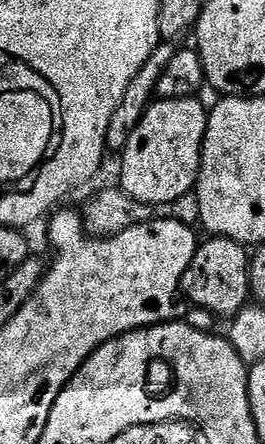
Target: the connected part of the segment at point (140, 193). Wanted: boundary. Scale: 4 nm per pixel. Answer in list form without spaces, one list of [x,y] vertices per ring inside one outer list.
[[[199,98],[162,99],[153,102],[135,128],[120,155],[122,175],[119,189],[134,201],[148,203],[160,209],[162,205],[177,203],[184,195],[193,194],[196,177],[200,174],[200,150],[204,144],[204,133],[208,124],[208,111],[200,104]]]

